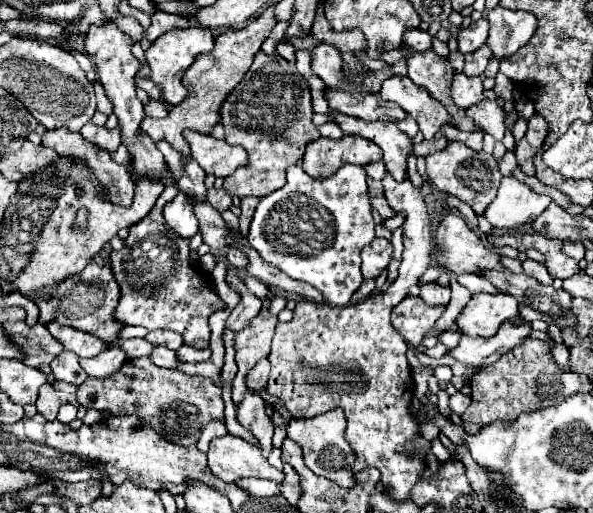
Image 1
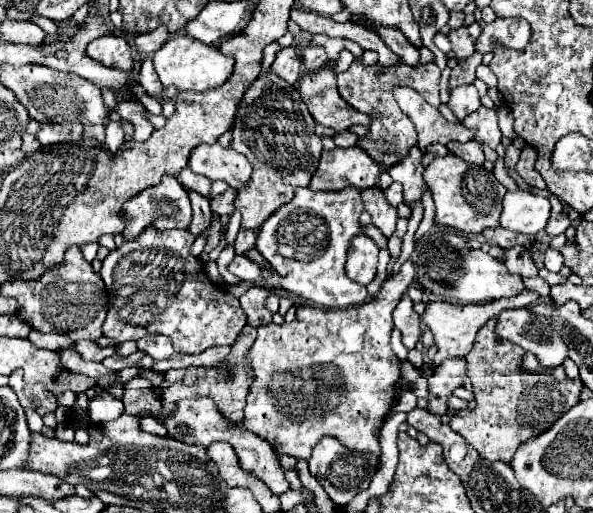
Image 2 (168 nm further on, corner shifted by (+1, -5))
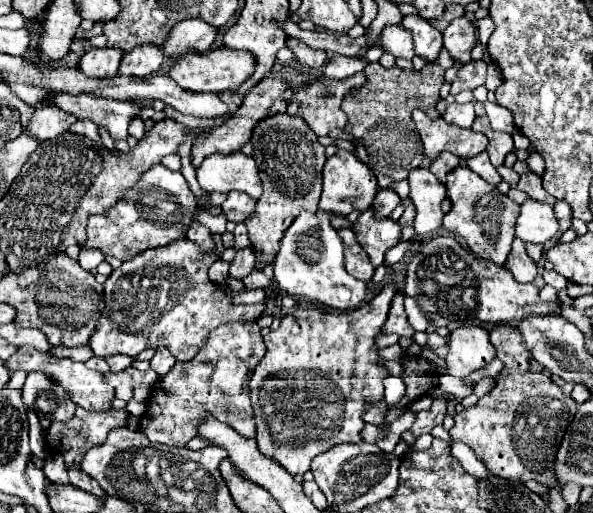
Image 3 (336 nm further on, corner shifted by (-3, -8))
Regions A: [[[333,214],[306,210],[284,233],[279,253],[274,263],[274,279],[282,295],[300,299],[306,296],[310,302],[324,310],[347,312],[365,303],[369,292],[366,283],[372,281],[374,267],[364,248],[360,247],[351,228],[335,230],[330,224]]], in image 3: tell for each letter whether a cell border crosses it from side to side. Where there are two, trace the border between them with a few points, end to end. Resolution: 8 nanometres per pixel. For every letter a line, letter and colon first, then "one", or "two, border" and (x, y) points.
A: two, border (337, 230), (343, 244), (344, 268), (351, 275), (365, 283)

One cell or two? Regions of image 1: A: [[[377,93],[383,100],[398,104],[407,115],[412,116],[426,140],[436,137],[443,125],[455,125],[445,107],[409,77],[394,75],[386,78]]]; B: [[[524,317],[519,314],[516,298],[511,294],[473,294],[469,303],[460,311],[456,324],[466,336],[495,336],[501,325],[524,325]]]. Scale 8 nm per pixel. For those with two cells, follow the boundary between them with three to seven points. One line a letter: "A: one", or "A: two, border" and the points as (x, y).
A: one
B: one

